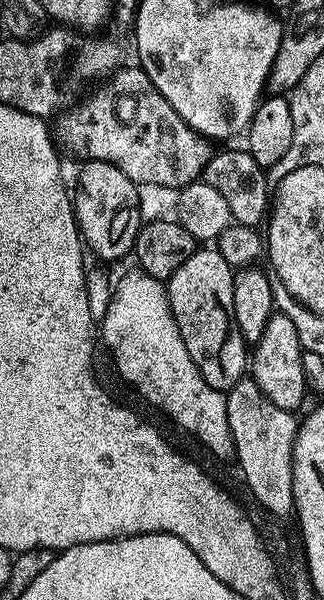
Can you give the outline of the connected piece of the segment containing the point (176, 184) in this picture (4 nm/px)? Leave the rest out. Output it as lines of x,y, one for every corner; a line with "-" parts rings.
134,64
128,66
119,69
100,88
103,90
98,91
86,104
84,102
65,115
70,138
87,154
85,156
87,159
95,162
111,162
136,184
141,184
143,187
163,186
166,190
181,191
183,187
192,185
205,175
206,165
210,163
212,157
211,143
195,134
191,126
184,124
184,120
180,120
172,104
168,104
168,100
160,96
160,92
144,71

